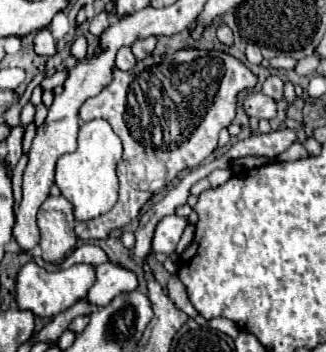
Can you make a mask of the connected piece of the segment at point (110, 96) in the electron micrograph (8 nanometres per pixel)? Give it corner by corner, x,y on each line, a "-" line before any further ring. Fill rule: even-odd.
179,50
173,56
147,56
145,60
139,60
133,70
121,72
115,68
113,82
97,96
89,98
81,106
81,120
89,122
93,118
103,118
111,124
115,134
123,142
123,160
119,162
119,200
117,204
107,212
87,222
75,222
75,234
81,240
91,238
107,238
111,230
127,226
131,220
139,216
141,206
159,190
169,184
177,172
183,168
195,168
205,158
213,154
217,148
219,132
221,128
229,126
235,118
235,100
239,92
245,92
253,88
257,82
255,74
251,74
237,58
225,54
225,52
203,52
203,50

